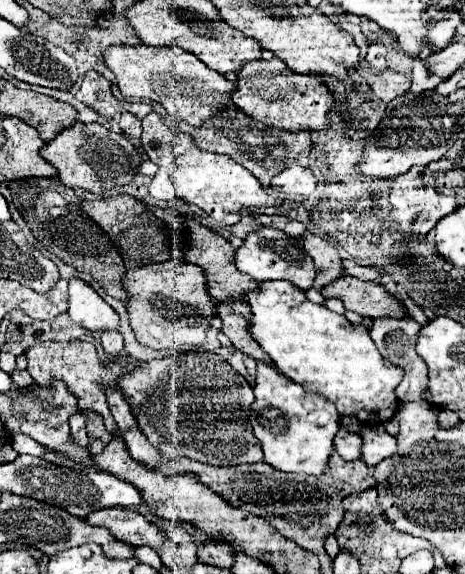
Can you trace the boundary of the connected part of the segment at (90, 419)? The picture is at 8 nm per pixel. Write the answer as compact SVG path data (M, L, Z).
M83 411L83 415L87 417L87 425L85 425L85 431L87 431L87 435L91 437L91 439L99 439L99 441L103 441L103 443L109 443L109 441L113 441L115 437L105 429L105 425L103 425L103 417L99 417L99 413L93 413L93 411Z

